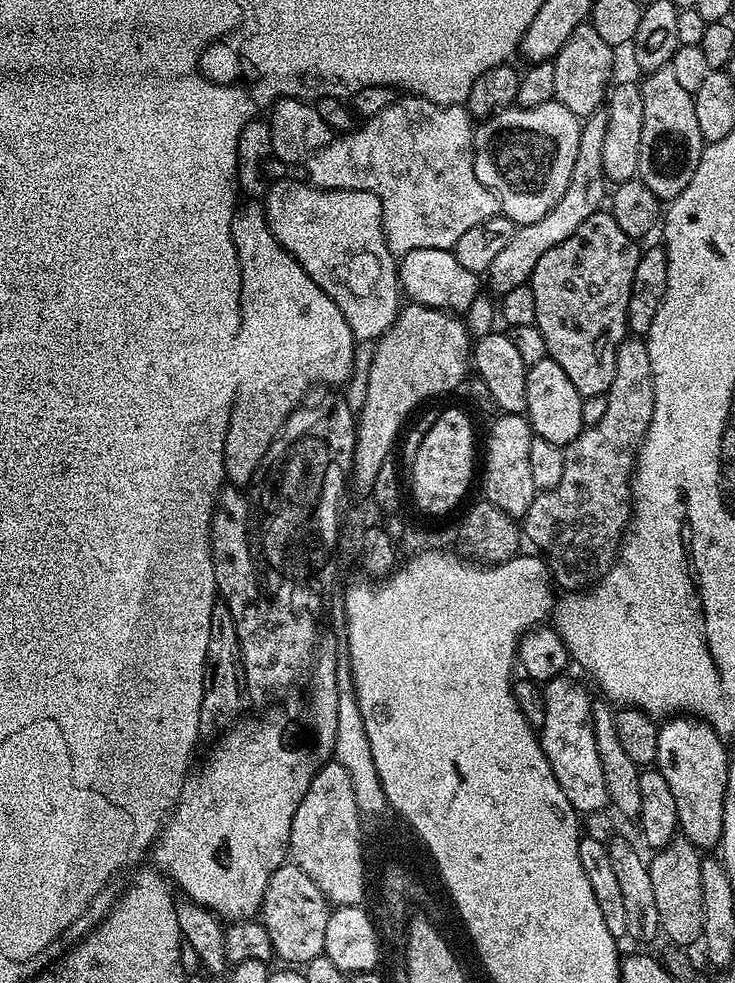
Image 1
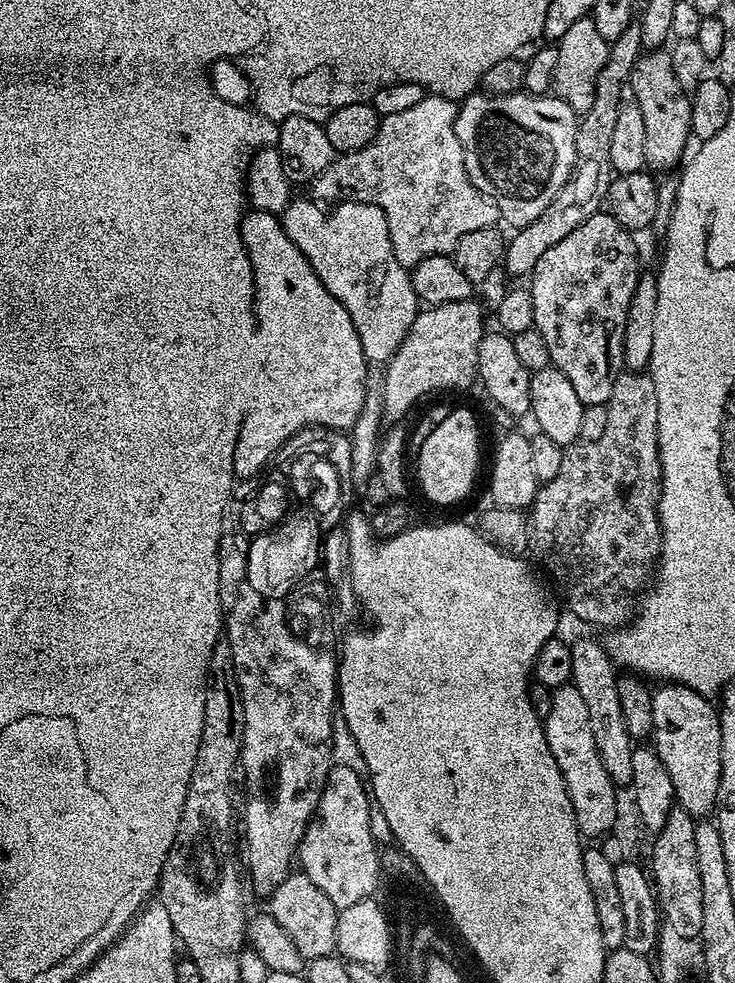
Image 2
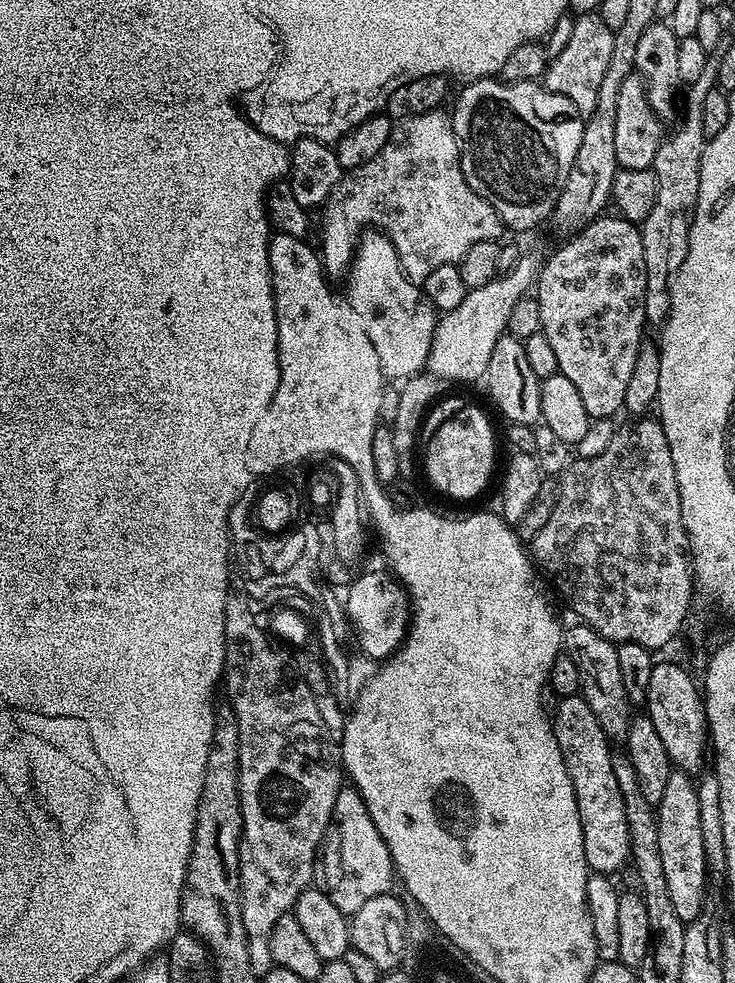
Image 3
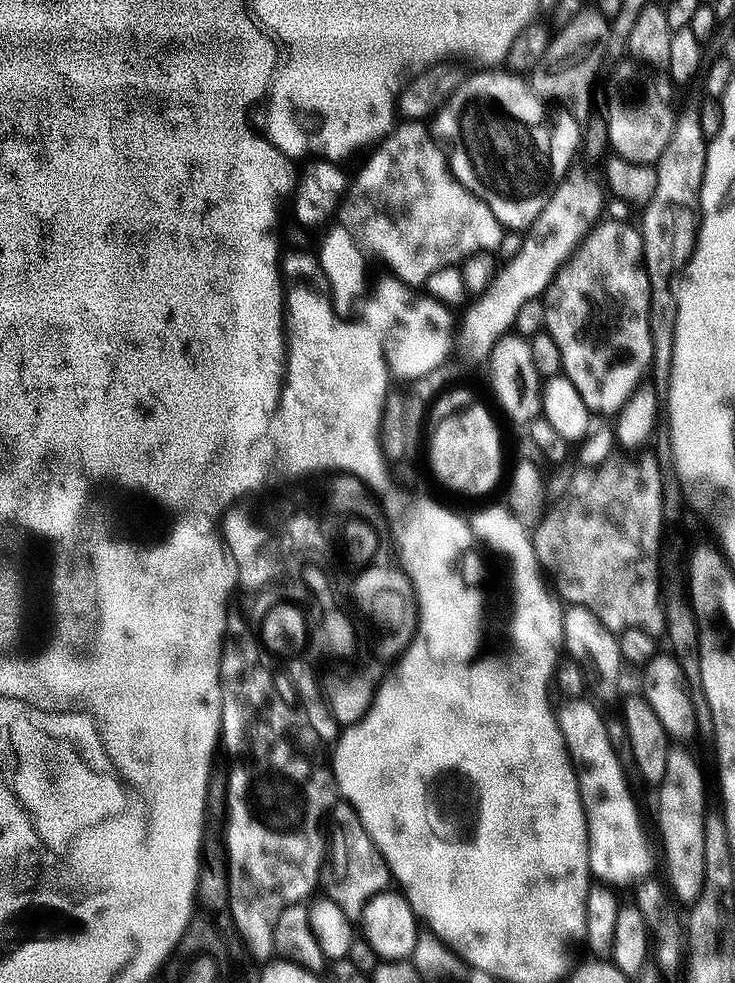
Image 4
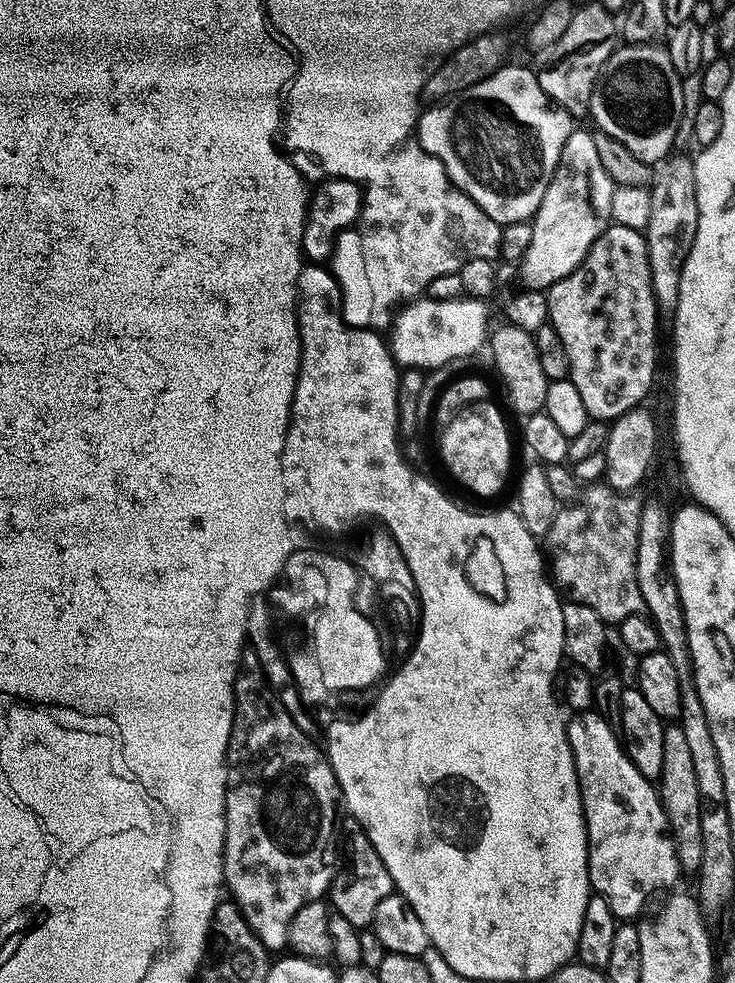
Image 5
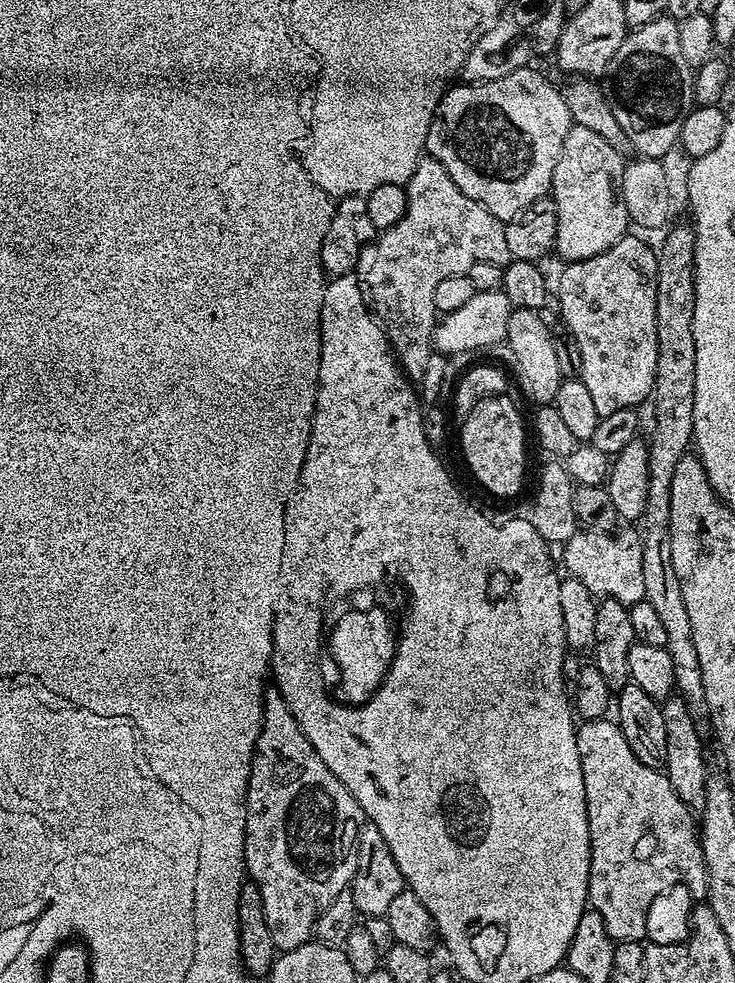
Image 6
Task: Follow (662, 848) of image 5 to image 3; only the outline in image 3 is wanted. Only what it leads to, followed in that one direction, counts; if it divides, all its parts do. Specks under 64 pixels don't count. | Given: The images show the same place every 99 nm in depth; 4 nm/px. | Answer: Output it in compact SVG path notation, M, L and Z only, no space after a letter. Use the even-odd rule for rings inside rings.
M565 696L559 703L556 716L554 712L551 717L552 729L558 738L558 746L562 750L562 758L574 786L586 862L592 872L616 874L624 863L629 863L631 838L622 793L618 790L611 765L613 749L602 726L598 726L598 718L594 718L594 710L586 706L583 696Z

